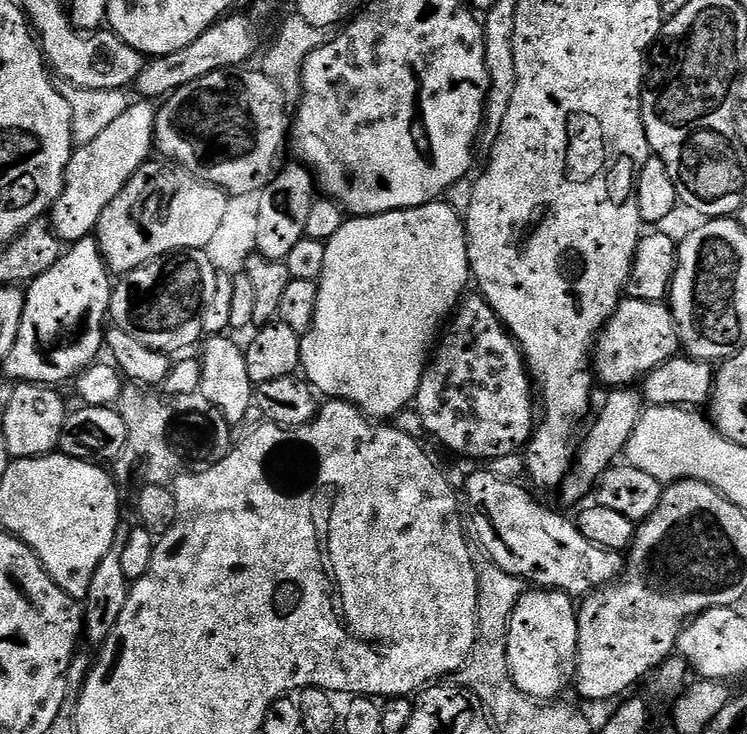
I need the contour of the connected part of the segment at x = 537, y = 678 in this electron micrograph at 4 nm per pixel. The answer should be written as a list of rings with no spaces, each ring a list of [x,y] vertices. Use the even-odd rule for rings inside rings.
[[[528,590],[518,598],[508,627],[508,665],[518,686],[535,700],[552,702],[564,687],[573,683],[578,654],[578,615],[573,597],[564,592]]]

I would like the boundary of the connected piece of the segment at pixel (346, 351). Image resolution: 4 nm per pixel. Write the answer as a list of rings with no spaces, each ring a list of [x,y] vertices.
[[[433,202],[417,208],[383,212],[377,216],[357,216],[345,219],[342,230],[338,230],[338,234],[334,234],[334,238],[330,238],[326,242],[326,266],[322,266],[322,274],[318,283],[320,289],[318,290],[318,306],[314,314],[314,322],[310,326],[310,330],[303,333],[300,338],[300,368],[304,379],[316,389],[321,397],[344,400],[347,404],[353,404],[373,421],[391,421],[393,419],[391,416],[398,415],[407,404],[409,407],[415,401],[416,391],[422,382],[422,374],[428,366],[430,353],[433,351],[446,321],[455,313],[465,295],[464,287],[470,284],[468,234],[465,221],[447,202]]]

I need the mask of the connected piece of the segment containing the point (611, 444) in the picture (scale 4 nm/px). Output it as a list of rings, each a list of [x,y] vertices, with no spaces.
[[[635,387],[614,388],[607,395],[600,413],[596,416],[596,421],[592,424],[592,429],[588,432],[588,437],[584,442],[582,440],[579,443],[578,451],[568,469],[568,475],[559,485],[560,500],[568,508],[574,507],[575,509],[583,505],[595,493],[596,485],[600,483],[602,474],[606,474],[606,470],[625,455],[630,442],[630,434],[634,434],[634,426],[638,426],[640,416],[645,410],[645,401]]]

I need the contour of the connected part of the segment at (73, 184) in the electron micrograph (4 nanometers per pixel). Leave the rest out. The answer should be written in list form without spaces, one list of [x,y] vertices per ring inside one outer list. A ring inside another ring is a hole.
[[[129,103],[127,110],[115,122],[110,122],[94,142],[86,142],[73,151],[66,166],[64,189],[50,213],[52,226],[61,241],[89,239],[100,225],[106,206],[122,194],[122,186],[153,155],[157,109],[151,103],[139,103]]]

